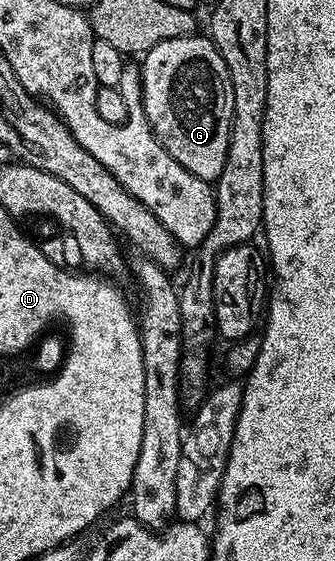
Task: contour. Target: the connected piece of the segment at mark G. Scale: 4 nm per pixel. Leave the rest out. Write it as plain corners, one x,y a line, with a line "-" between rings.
202,33
172,37
172,41
160,41
146,52
140,63
142,72
142,100
146,120
164,149
188,173
207,181
216,181
224,169
228,157
228,141
232,125
232,85
228,65
209,37

